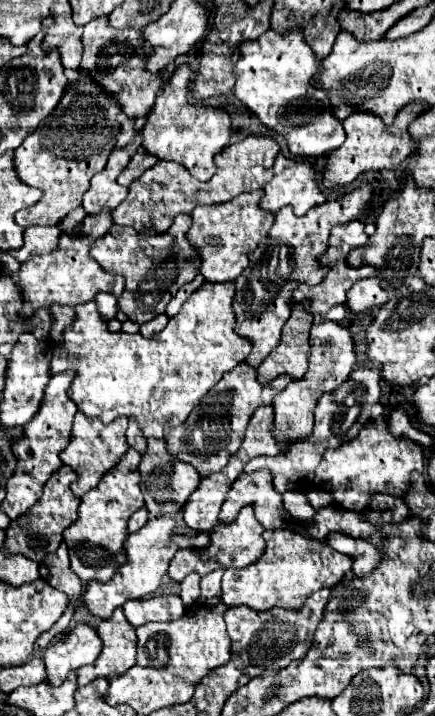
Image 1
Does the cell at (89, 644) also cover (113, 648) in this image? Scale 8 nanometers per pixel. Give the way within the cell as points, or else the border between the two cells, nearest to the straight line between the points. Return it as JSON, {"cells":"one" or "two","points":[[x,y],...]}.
{"cells":"two","points":[[76,671],[82,666],[92,664],[100,655],[103,642],[96,626]]}

